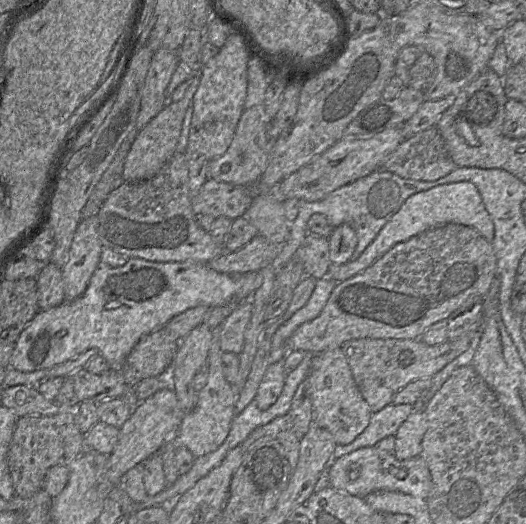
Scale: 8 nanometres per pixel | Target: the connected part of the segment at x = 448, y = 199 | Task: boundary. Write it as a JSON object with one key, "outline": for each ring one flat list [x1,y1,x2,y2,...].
{"outline":[[467,181,448,183,407,198,357,259,350,259,343,264,330,264,327,277,331,277,336,282,343,282,370,267,396,244,449,223,472,227,488,241,492,241,494,237,494,224,477,187]]}

